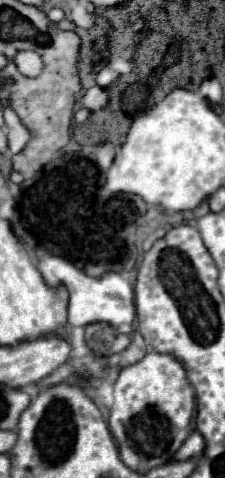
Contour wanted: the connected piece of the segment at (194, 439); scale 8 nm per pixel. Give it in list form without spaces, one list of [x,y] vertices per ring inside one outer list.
[[[195,430],[191,432],[191,436],[187,438],[187,442],[183,442],[183,446],[179,448],[179,454],[175,454],[173,460],[189,460],[189,458],[199,458],[203,454],[203,448],[205,448],[205,440],[201,438],[201,434]]]

